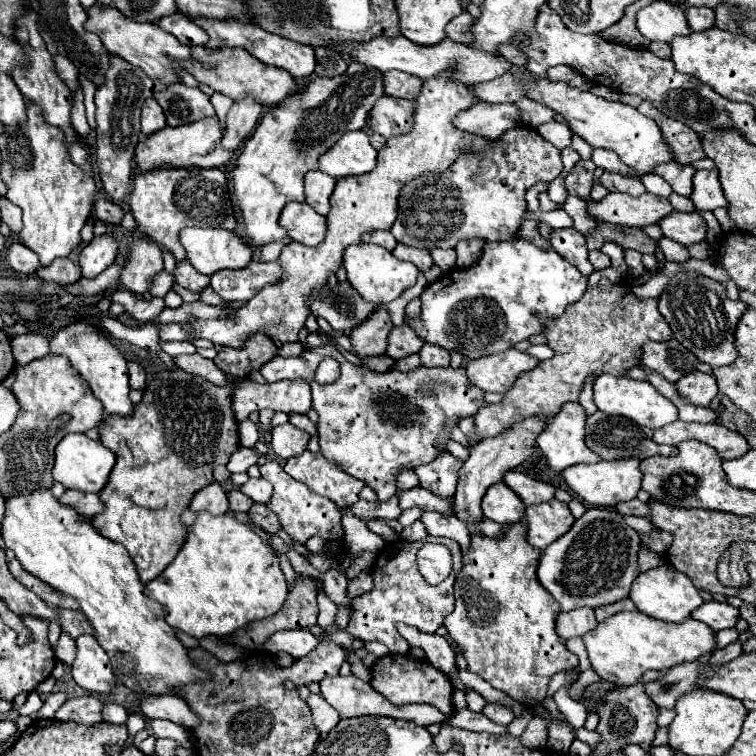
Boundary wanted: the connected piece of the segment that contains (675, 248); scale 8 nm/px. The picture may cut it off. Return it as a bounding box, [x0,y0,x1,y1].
[657,237,689,263]

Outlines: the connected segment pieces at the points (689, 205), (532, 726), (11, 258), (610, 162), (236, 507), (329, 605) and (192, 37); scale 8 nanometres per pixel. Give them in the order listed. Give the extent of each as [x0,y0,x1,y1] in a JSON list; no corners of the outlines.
[[668,192,695,213],[519,717,547,749],[7,241,39,275],[591,149,637,177],[229,489,253,511],[317,593,337,629],[159,11,209,45]]

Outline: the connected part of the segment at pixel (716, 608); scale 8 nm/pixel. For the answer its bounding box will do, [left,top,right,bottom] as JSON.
[691,601,739,633]

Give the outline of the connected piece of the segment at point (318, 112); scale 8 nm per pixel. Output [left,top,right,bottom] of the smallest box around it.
[231,63,383,247]

